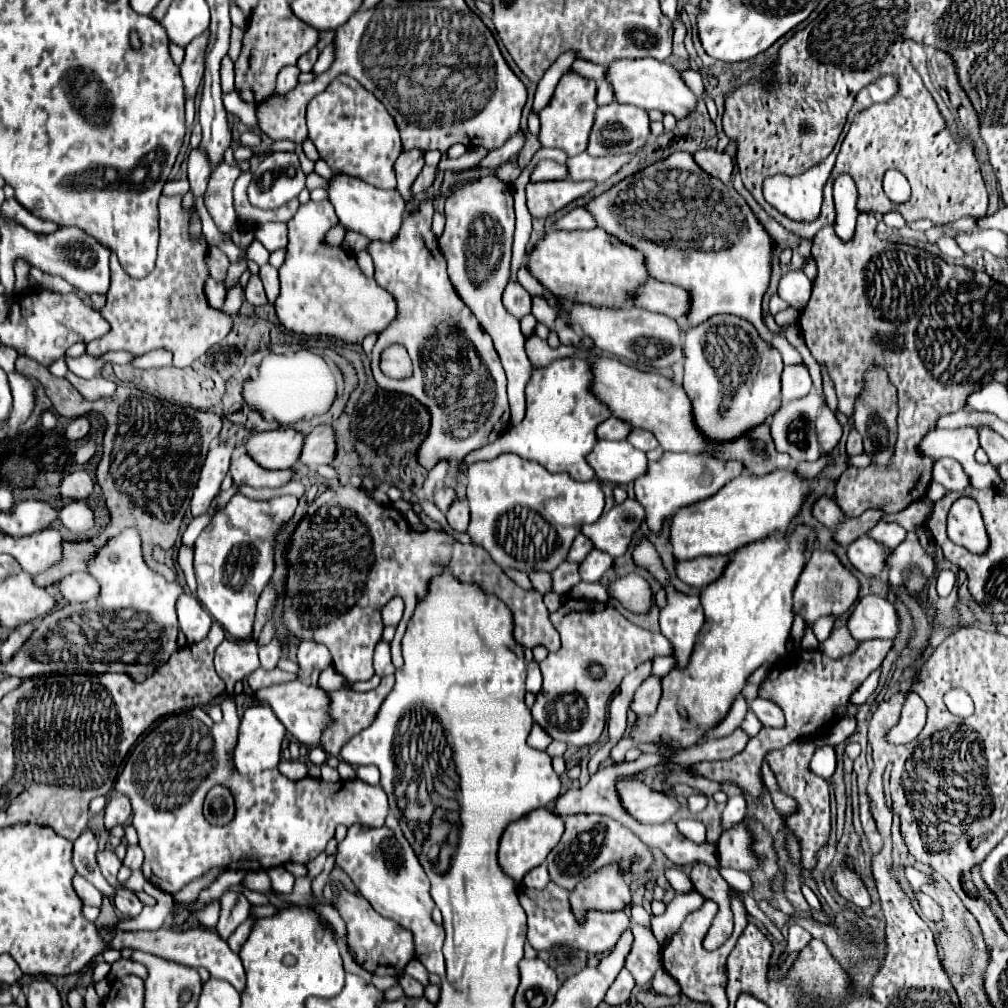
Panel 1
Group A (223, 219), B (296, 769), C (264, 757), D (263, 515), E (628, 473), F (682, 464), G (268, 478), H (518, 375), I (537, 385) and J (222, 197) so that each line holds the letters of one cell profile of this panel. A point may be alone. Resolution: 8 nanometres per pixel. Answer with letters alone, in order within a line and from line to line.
A J
B
C
D
E
F
G
H
I

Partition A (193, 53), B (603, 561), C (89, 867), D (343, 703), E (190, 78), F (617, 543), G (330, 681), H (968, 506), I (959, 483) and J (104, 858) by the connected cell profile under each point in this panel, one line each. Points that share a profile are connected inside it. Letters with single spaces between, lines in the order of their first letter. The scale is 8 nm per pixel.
A E
B
C
D
F
G
H
I
J

